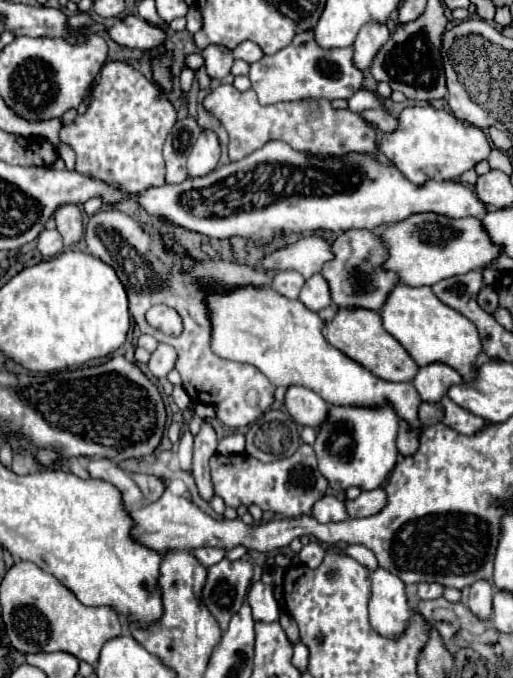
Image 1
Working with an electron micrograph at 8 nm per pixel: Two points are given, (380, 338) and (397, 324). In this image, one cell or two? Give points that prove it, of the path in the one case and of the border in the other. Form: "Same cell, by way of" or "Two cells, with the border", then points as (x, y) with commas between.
Two cells, with the border (379, 311), (383, 328), (401, 343), (401, 346), (407, 350), (411, 358), (420, 367)

